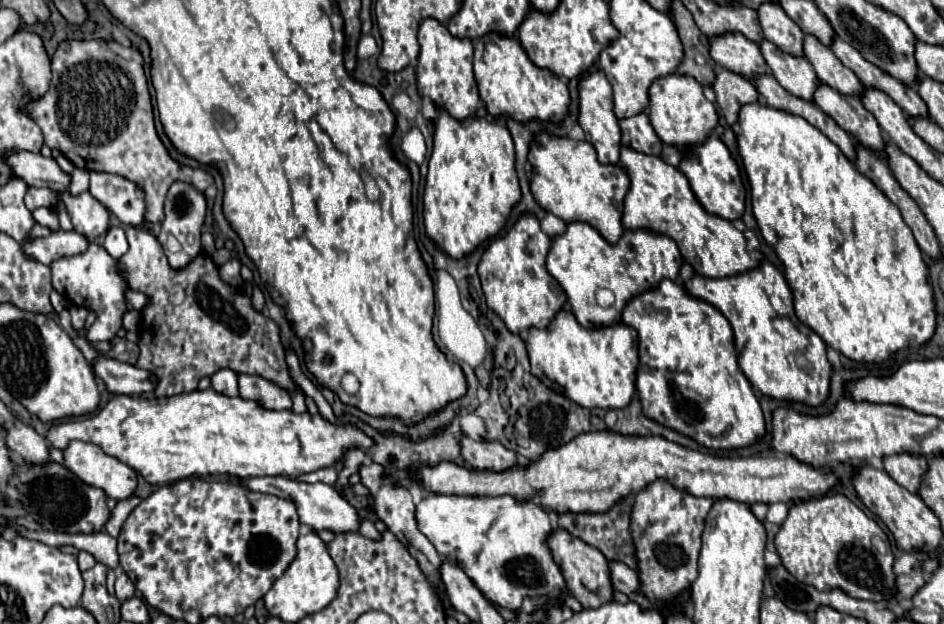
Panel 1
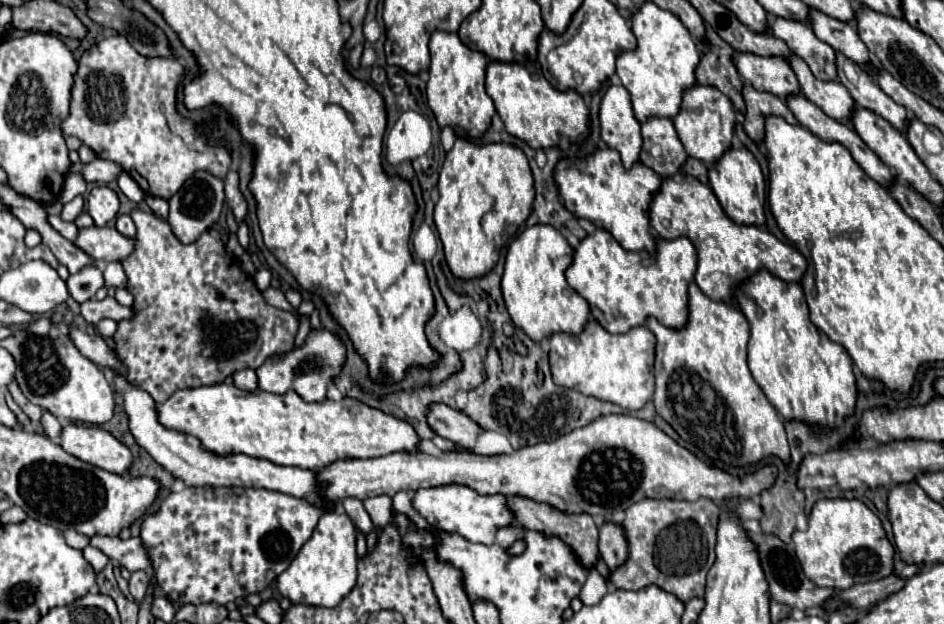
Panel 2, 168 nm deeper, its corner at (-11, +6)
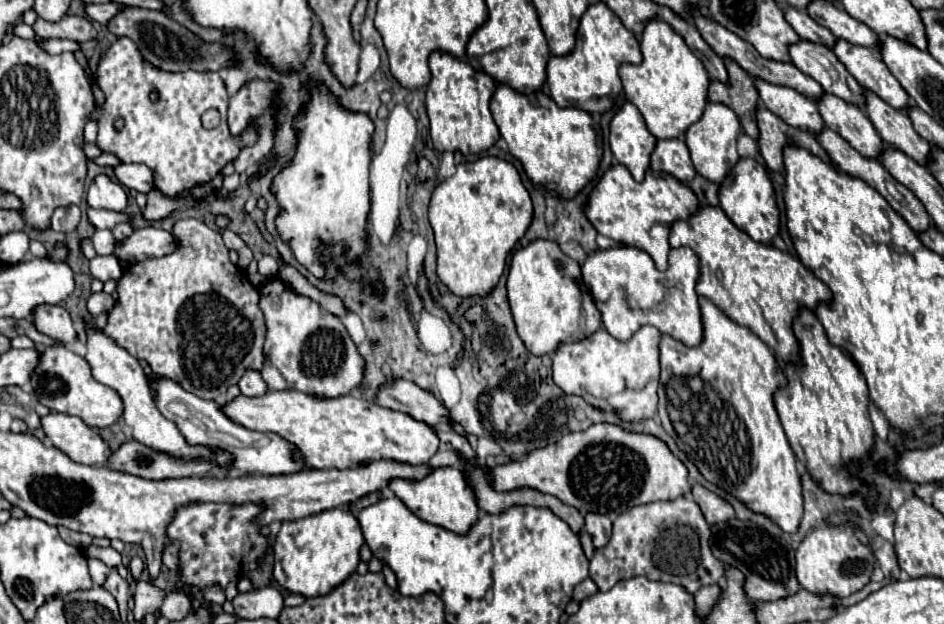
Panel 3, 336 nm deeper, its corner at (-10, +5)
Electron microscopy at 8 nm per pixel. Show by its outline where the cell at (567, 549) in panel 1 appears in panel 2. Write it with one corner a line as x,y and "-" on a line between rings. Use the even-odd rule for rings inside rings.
510,497
508,501
508,509
514,513
514,519
518,525
526,527
526,529
534,529
534,531
542,531
542,533
550,533
550,535
558,535
562,541
566,541
568,545
572,545
574,553
580,557
580,561
586,567
594,567
596,559
600,557
598,553
598,529
594,519
588,513
558,513
558,509
554,509
552,505
542,505
536,501
530,501
526,497

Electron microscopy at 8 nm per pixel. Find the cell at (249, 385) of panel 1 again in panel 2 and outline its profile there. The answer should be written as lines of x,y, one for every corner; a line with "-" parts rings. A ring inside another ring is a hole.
312,329
302,347
294,347
290,353
274,355
266,359
262,367
256,369
258,385
262,391
268,393
286,393
288,389
294,389
304,401
322,403
326,401
330,381
340,375
344,361
346,345
342,343
342,339
328,329

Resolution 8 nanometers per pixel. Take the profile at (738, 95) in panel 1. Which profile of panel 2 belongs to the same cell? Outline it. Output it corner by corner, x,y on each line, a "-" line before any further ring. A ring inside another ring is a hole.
752,85
744,87
744,101
746,101
746,121
744,121
744,131
748,133
748,137
754,143
764,141
764,119
770,113
778,113
778,117
790,121
790,125
798,125
798,121
794,119
794,115
790,113
790,109
786,107
786,103
778,97
774,97
772,93
762,93
756,91

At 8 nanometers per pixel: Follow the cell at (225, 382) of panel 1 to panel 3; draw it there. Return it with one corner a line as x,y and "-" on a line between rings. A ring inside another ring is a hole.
247,370
239,380
239,390
241,390
243,396
261,396
261,394
267,392
267,386
265,386
259,372

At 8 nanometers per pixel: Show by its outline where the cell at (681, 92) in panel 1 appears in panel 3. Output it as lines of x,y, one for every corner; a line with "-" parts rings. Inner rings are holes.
707,102
703,116
695,124
691,124
687,128
687,132
685,132
685,144
689,148
689,154
691,154
695,170
701,176
705,176
707,180
719,184
721,178
725,178
725,174
739,160
737,146
735,146
739,132
741,132
739,118
737,118
737,114
729,106
719,104
719,102

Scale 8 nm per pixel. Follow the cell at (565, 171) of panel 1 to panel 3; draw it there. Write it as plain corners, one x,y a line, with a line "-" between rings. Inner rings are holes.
615,164
603,172
599,182
593,186
587,204
583,208
587,220
595,230
615,242
645,250
657,270
665,270
669,254
669,226
677,218
689,218
699,208
697,196
689,186
675,180
669,174
657,174
647,170
643,182
635,182
623,164

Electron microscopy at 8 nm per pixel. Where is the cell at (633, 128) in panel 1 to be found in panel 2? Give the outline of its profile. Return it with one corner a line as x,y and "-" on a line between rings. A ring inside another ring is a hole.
648,119
642,123
642,139
640,161
664,179
676,175
688,159
672,119

